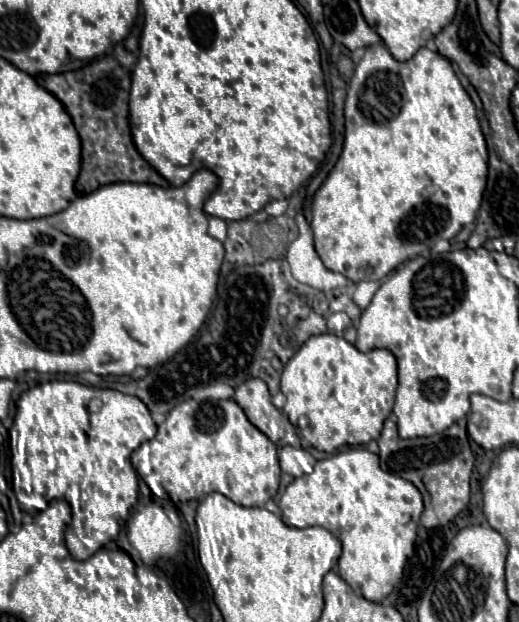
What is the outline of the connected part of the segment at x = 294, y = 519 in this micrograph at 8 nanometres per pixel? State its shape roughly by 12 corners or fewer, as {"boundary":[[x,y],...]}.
{"boundary":[[366,448],[288,484],[284,524],[342,542],[340,576],[372,602],[402,578],[418,488]]}

